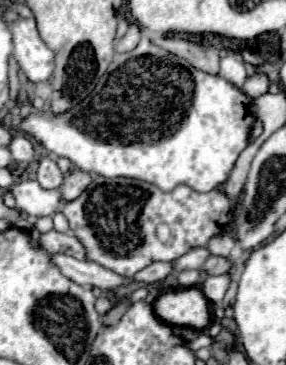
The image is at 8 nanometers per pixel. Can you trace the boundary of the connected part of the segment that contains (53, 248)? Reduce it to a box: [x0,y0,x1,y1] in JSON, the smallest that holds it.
[42,230,84,260]

